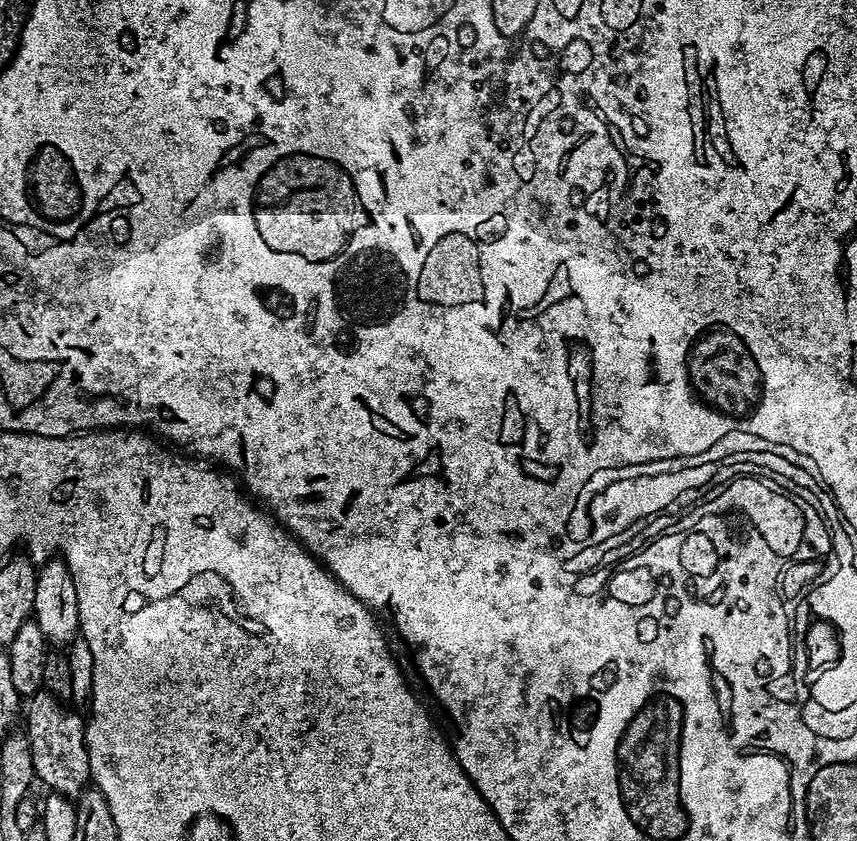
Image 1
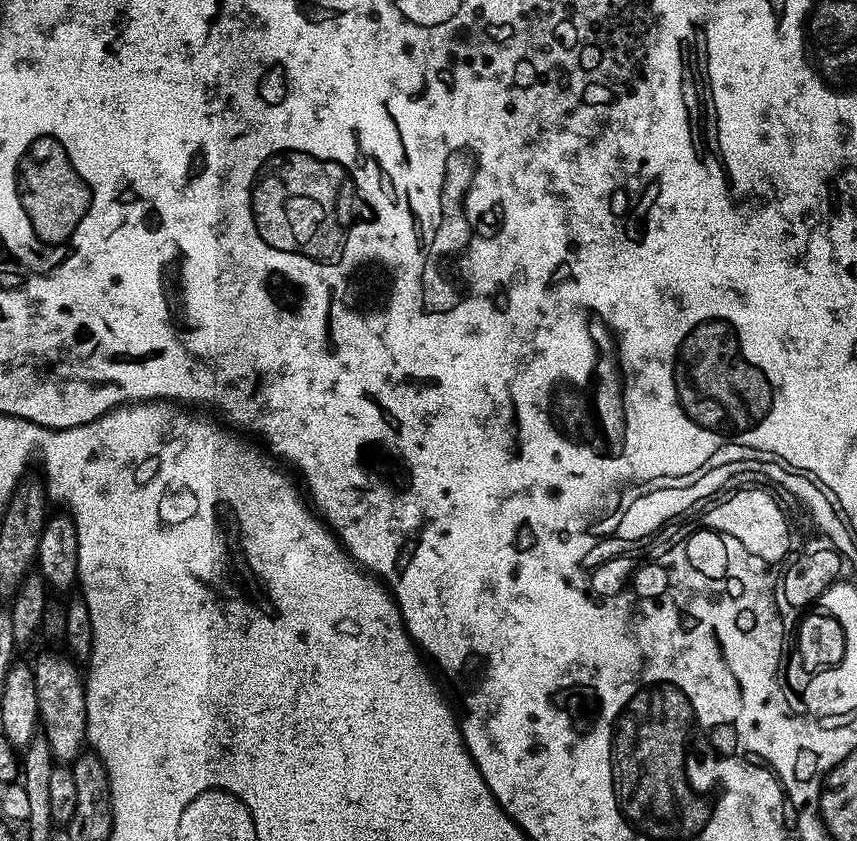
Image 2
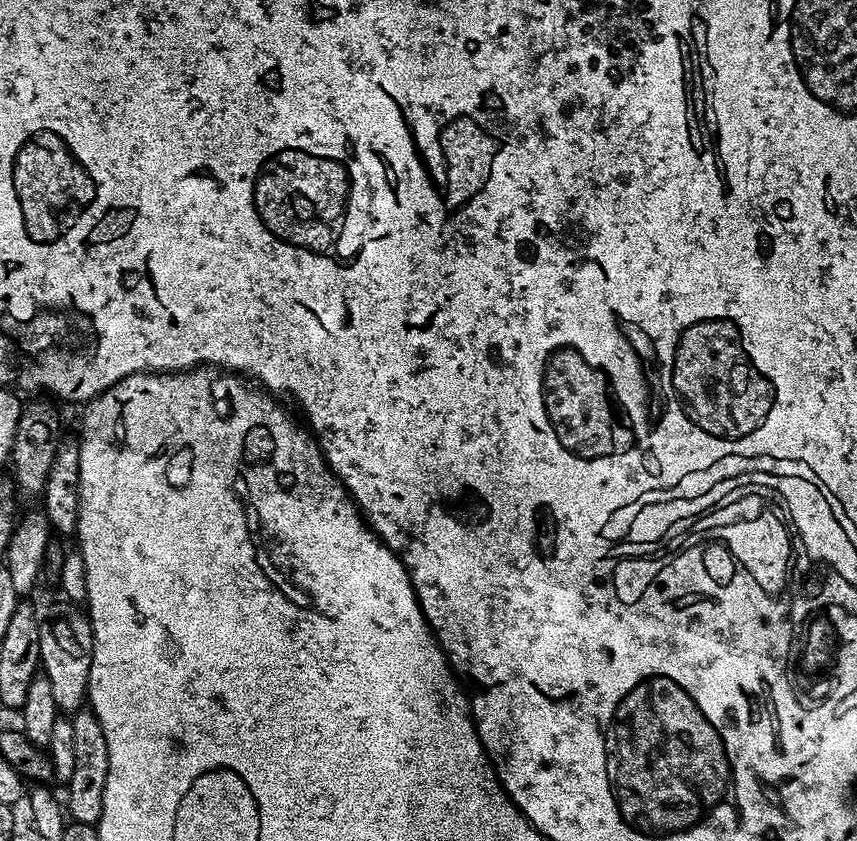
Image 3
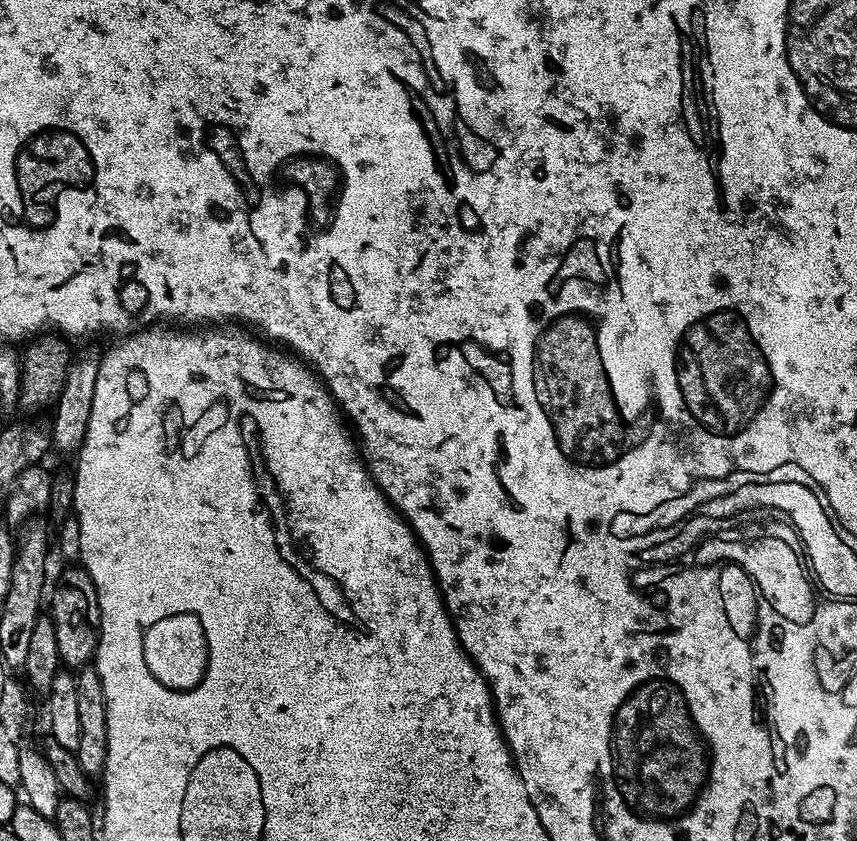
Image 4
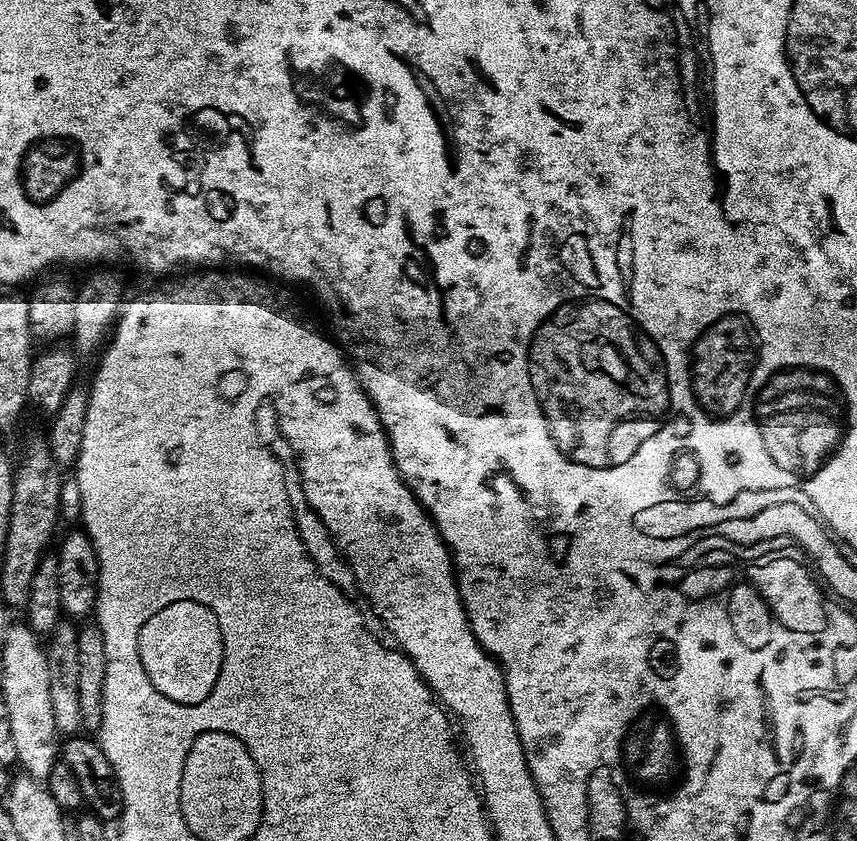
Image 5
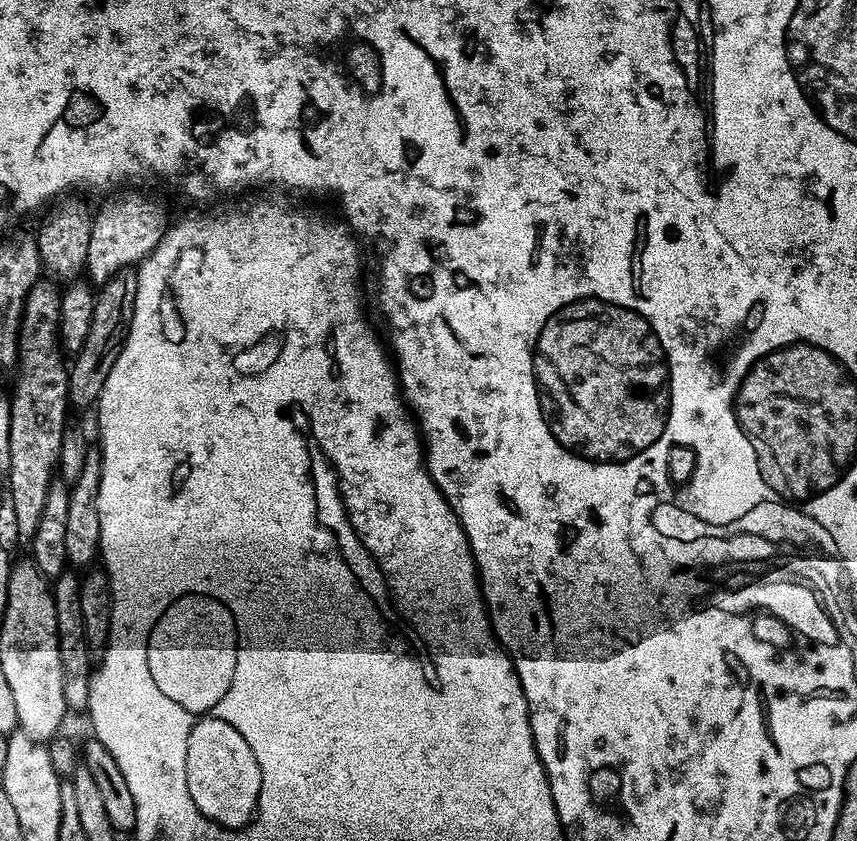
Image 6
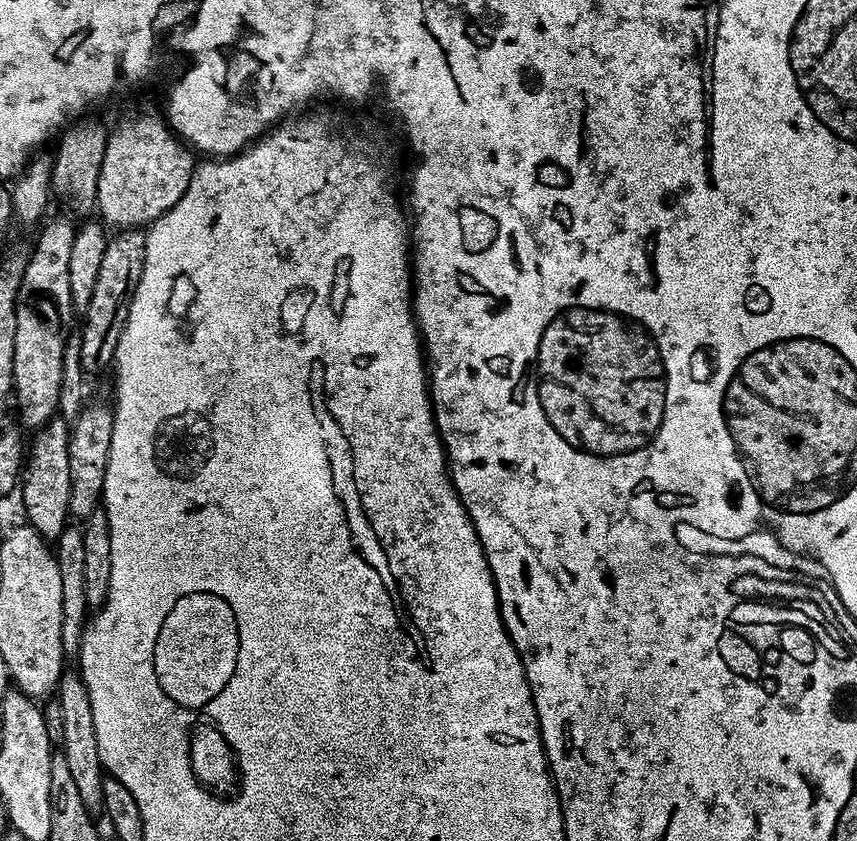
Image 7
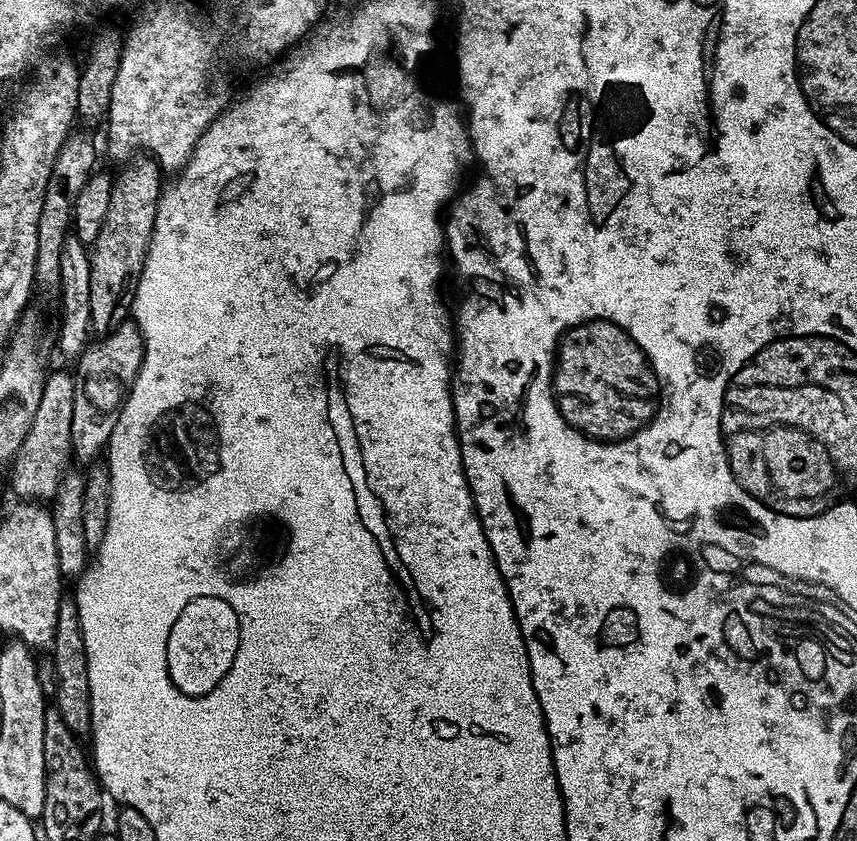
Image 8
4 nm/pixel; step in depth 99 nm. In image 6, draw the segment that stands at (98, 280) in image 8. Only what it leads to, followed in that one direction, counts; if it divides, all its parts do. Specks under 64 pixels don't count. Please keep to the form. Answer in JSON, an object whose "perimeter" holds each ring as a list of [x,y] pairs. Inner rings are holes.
{"perimeter":[[[123,268],[99,285],[94,302],[94,318],[90,318],[90,334],[86,334],[82,350],[75,352],[73,360],[76,361],[73,364],[71,361],[68,368],[68,402],[73,409],[91,409],[99,400],[102,386],[106,386],[106,378],[110,378],[110,370],[114,370],[114,362],[128,337],[137,294],[138,278],[132,268]]]}

